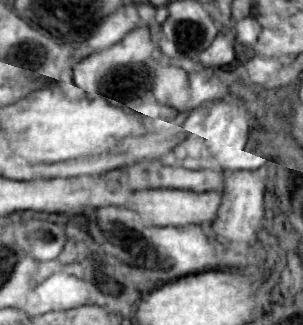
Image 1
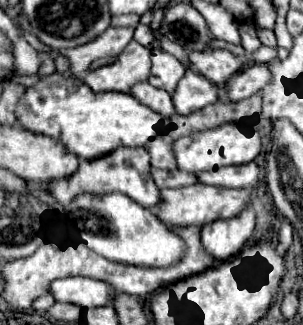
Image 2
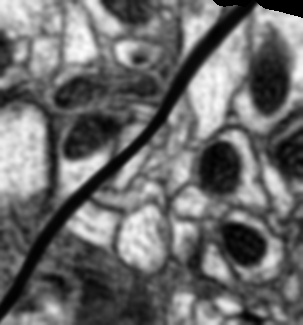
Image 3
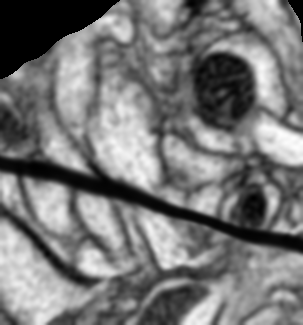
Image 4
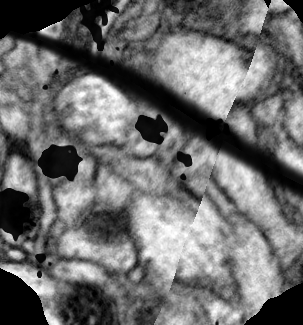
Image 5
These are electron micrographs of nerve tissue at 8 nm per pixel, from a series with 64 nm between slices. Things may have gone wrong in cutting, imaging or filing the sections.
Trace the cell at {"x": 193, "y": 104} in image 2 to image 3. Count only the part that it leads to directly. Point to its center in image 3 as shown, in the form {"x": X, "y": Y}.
{"x": 184, "y": 241}

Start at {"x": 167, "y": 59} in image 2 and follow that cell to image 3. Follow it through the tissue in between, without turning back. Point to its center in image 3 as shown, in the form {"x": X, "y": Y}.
{"x": 189, "y": 202}

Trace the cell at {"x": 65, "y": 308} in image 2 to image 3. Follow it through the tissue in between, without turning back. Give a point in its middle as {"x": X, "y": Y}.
{"x": 52, "y": 21}

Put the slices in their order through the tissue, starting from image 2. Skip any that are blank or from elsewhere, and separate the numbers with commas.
2, 4, 5, 1, 3

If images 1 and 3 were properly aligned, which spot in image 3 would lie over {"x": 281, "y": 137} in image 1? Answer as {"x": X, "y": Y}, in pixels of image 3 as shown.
{"x": 123, "y": 304}

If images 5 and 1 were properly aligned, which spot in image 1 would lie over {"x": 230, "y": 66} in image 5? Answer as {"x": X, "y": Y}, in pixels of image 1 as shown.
{"x": 204, "y": 323}

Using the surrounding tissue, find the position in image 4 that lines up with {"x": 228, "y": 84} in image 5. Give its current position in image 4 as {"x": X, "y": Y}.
{"x": 0, "y": 257}

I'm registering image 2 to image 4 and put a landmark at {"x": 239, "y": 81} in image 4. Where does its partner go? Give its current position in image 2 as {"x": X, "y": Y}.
{"x": 75, "y": 0}

